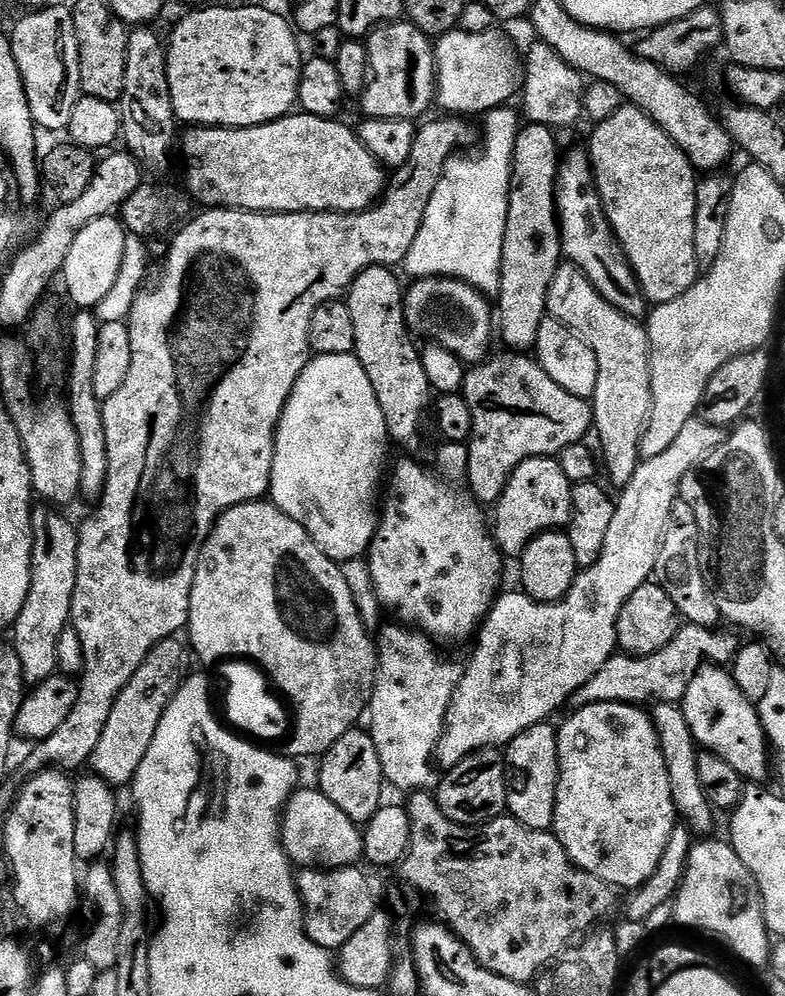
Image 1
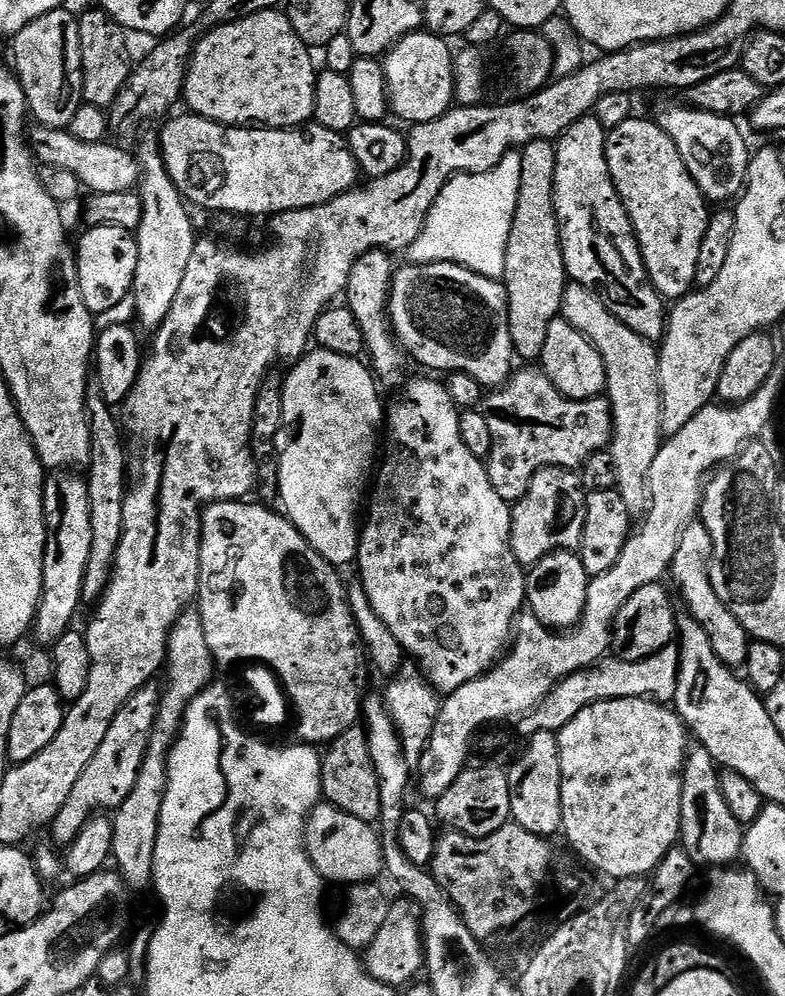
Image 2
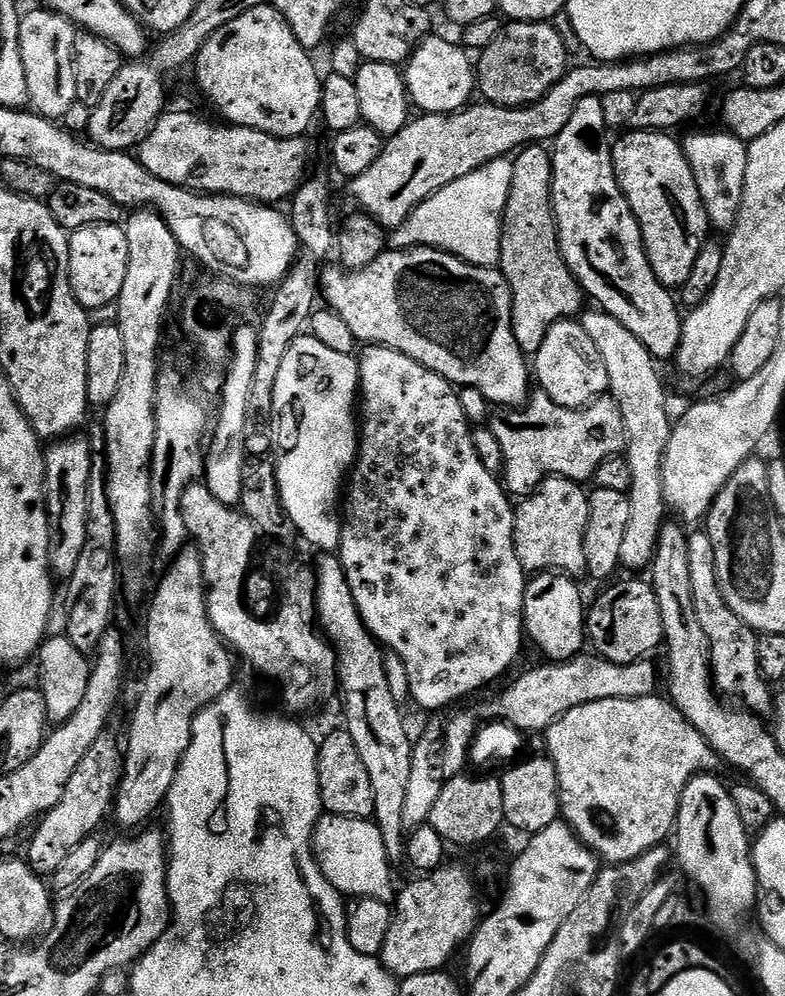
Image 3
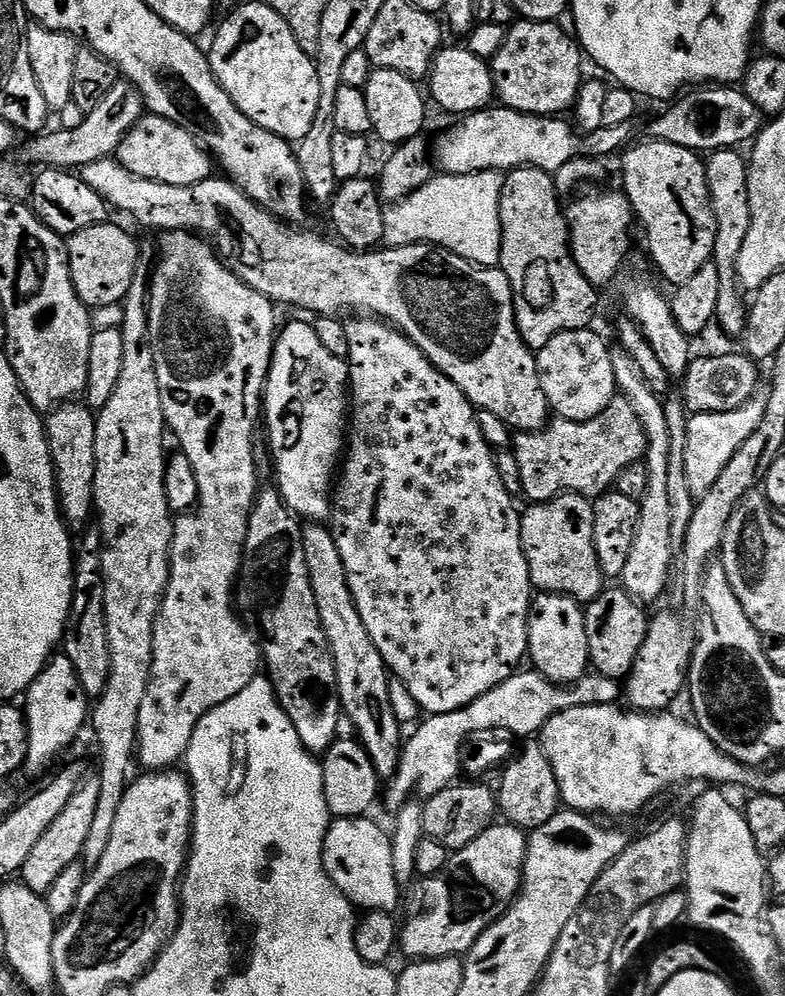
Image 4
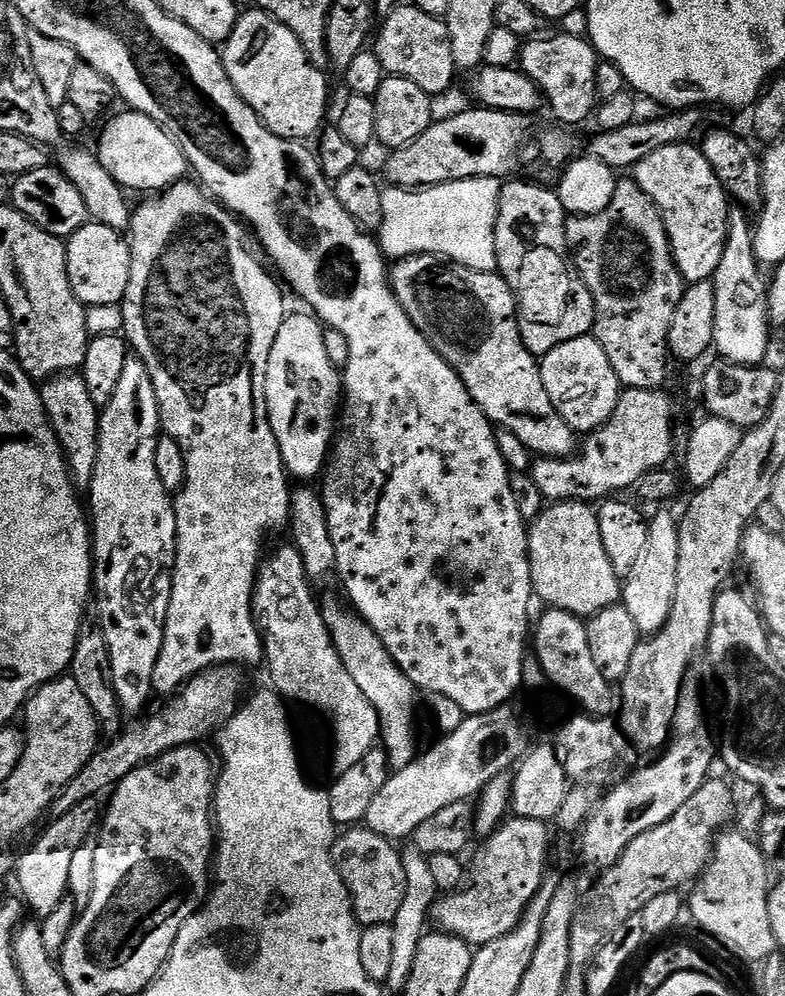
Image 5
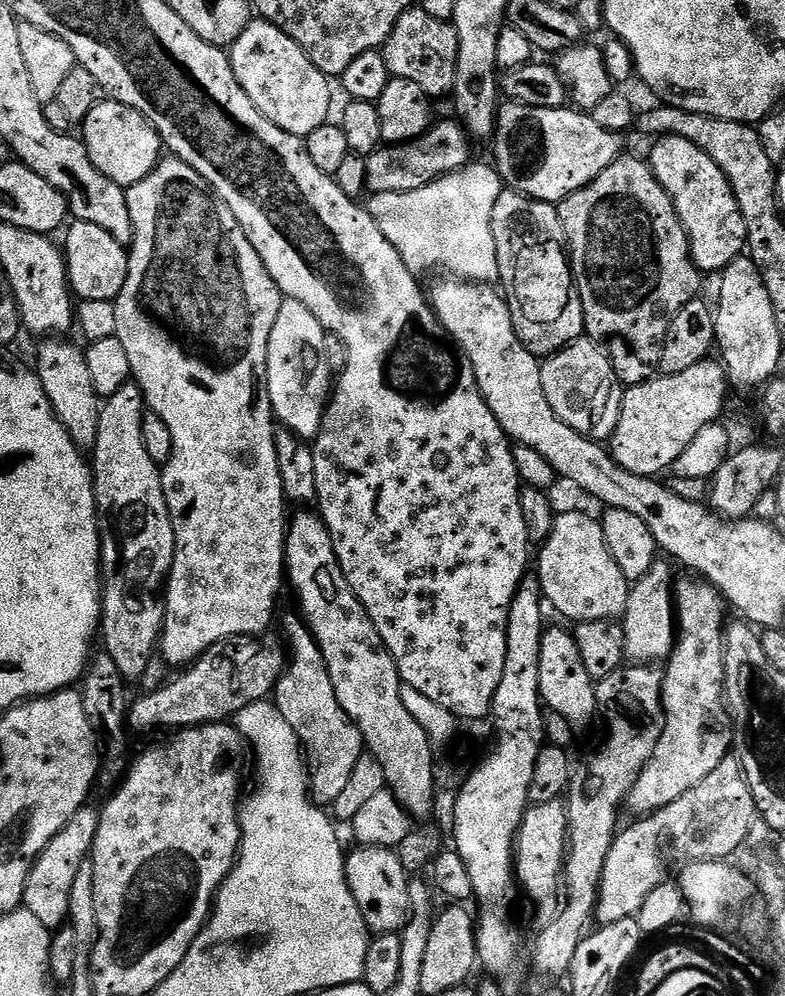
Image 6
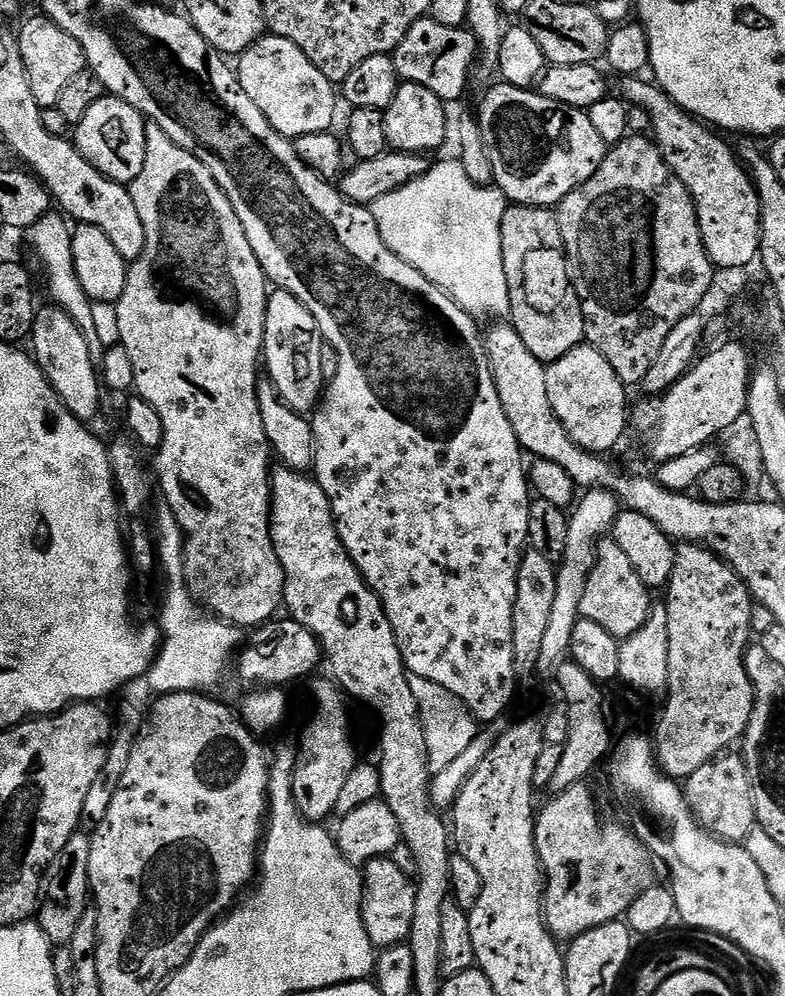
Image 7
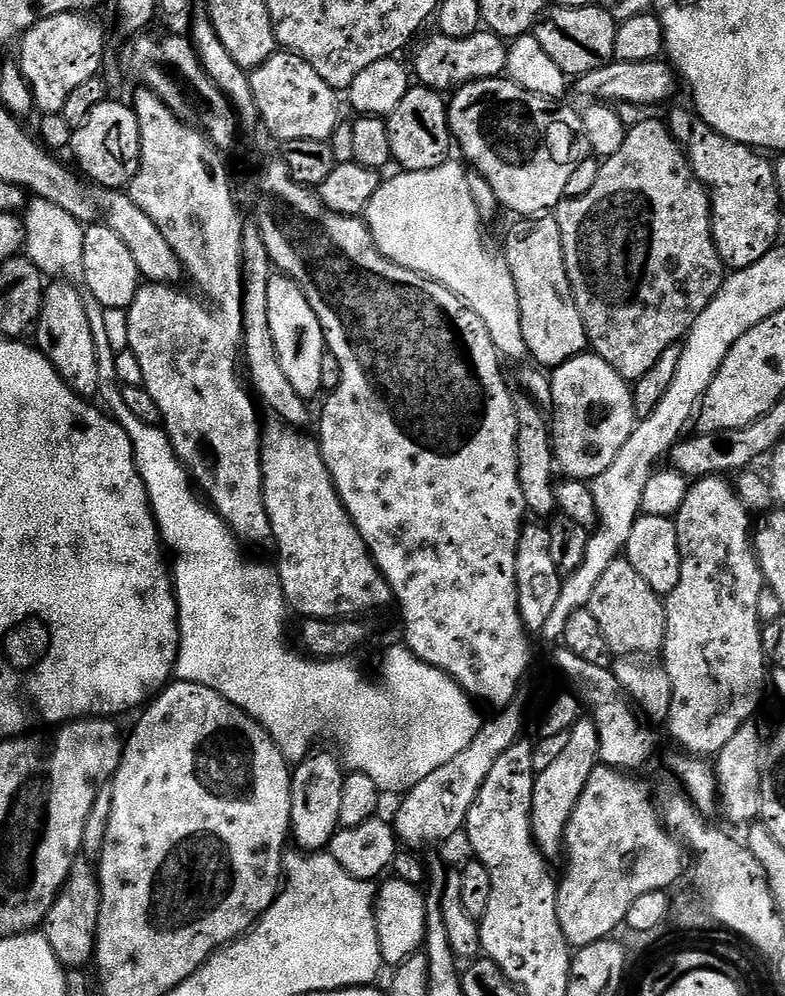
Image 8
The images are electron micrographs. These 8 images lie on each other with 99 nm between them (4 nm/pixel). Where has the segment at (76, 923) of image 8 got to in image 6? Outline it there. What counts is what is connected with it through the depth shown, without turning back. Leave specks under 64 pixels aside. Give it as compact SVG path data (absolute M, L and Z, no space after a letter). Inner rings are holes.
M92 806L79 808L70 822L66 822L62 830L50 838L46 850L42 850L26 878L23 907L28 908L30 914L34 914L34 918L38 918L38 922L49 930L63 928L69 923L70 889L82 862L89 859L99 825L100 812L97 809L92 809Z

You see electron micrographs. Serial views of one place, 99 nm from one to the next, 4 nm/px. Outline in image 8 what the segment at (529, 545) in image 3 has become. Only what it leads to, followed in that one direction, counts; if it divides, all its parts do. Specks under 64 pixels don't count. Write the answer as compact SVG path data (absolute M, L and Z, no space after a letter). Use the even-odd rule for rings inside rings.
M627 558L610 562L606 574L598 578L598 587L594 589L594 598L590 598L587 611L594 614L598 627L608 643L609 653L613 657L639 657L640 652L659 653L666 638L665 601L650 585L642 579L642 574L630 566Z

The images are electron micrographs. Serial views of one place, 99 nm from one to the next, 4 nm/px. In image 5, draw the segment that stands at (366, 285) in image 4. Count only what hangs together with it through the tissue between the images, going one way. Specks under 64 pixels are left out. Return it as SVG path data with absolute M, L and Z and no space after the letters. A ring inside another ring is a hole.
M422 254L421 256L410 256L407 260L395 261L390 268L390 283L392 293L398 298L402 310L406 310L410 322L414 322L414 326L418 326L420 333L435 346L436 352L442 354L442 358L446 363L459 374L466 386L466 390L470 390L476 405L488 415L489 420L492 421L497 429L505 428L514 434L518 434L520 441L528 447L528 451L540 458L564 458L577 451L577 433L560 417L558 410L554 410L554 406L550 402L550 394L546 394L546 386L542 386L542 374L540 373L537 357L531 356L528 353L520 337L520 324L516 320L516 295L512 293L510 286L504 281L504 277L500 275L499 271L483 272L482 270L467 268L461 264L453 264L451 260L446 260L442 256Z

